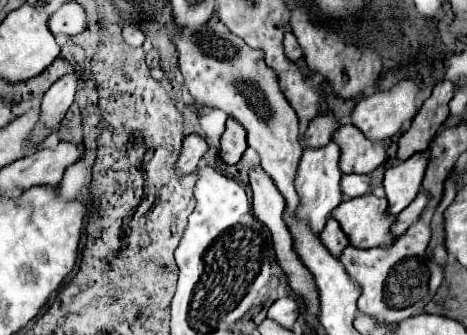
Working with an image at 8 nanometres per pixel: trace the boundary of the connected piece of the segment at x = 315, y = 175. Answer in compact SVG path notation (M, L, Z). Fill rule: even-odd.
M330 142L324 148L304 148L304 154L298 166L298 176L296 176L296 192L300 196L298 216L308 220L316 234L324 228L330 212L342 202L342 192L340 192L342 172L338 168L338 160L340 160L340 148L338 144Z

